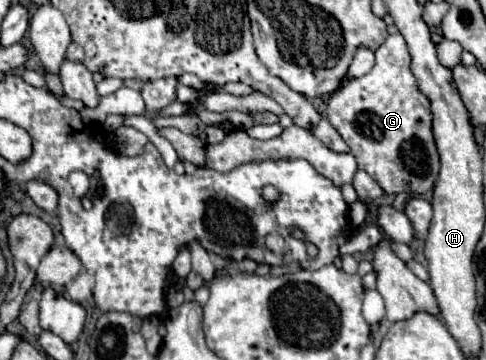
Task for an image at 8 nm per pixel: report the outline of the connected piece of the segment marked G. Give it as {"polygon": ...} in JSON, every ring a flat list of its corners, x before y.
{"polygon":[[391,34,375,50,375,66,361,78,349,78,327,104,327,120,349,144,359,170,365,170,385,194,425,194,439,174,439,154,431,132,429,100,419,92,411,74,403,36]]}

